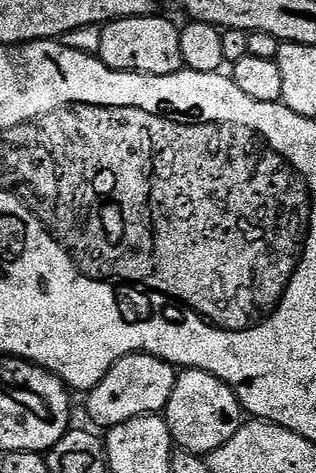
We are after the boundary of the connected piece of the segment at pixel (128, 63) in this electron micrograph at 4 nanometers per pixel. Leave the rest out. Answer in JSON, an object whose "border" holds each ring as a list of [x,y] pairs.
{"border":[[[163,16],[153,18],[133,18],[116,20],[101,27],[98,38],[97,57],[113,70],[123,70],[129,74],[155,74],[168,76],[183,69],[180,56],[180,30]]]}

